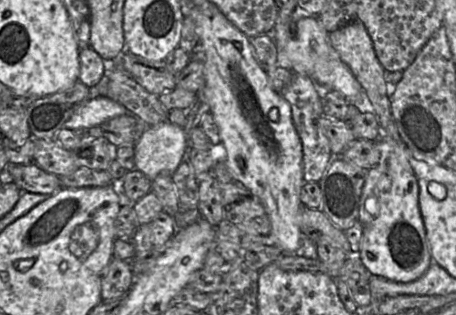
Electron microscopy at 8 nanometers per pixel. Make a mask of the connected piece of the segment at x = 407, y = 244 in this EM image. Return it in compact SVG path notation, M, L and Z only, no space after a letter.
M383 134L375 140L380 153L378 163L367 171L359 203L358 220L362 224L361 245L356 257L373 275L385 279L407 283L420 278L432 263L425 227L419 209L419 186L417 177L406 155L406 147Z

